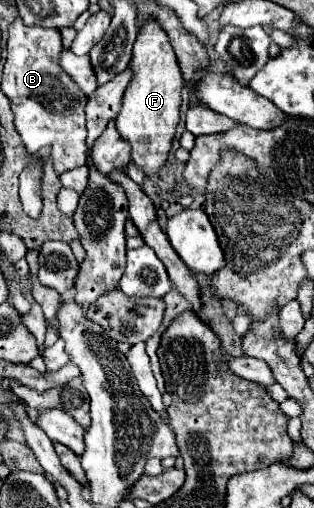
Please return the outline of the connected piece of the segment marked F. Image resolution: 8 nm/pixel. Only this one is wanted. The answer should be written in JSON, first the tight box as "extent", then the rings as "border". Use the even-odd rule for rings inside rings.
{"extent":[117,19,183,175],"border":[[[147,19],[139,29],[129,67],[133,69],[133,79],[125,89],[123,107],[117,115],[117,129],[123,135],[123,139],[127,139],[133,147],[131,161],[143,167],[147,175],[153,175],[167,161],[167,155],[171,151],[175,127],[179,123],[183,87],[183,77],[179,71],[175,51],[157,19]]]}

